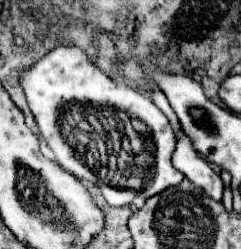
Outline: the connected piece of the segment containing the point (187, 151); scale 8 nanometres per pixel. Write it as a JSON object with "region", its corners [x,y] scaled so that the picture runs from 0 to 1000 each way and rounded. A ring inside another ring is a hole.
{"region":[[[763,522],[739,530],[730,546],[730,594],[714,618],[714,659],[822,755],[838,755],[855,779],[871,779],[871,795],[888,803],[921,803],[921,715],[913,699],[896,699],[871,659],[855,651],[855,635],[838,635],[805,586],[797,562],[780,554],[780,538]]]}

